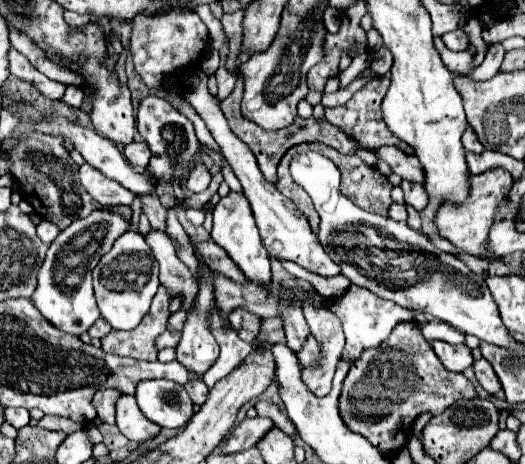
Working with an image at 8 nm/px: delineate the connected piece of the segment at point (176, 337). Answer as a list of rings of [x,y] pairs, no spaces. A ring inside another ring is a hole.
[[[167,330],[167,332],[163,332],[163,334],[155,340],[155,344],[157,344],[157,350],[177,348],[179,340],[181,340],[181,332],[171,332],[171,330]]]

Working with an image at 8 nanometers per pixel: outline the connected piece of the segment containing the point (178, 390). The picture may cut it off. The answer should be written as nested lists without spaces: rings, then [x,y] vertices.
[[[143,380],[135,398],[141,412],[163,428],[183,428],[193,416],[193,402],[187,390],[173,380]]]

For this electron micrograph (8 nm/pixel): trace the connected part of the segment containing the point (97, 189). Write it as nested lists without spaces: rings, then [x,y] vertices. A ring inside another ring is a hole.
[[[83,164],[79,168],[79,178],[83,188],[101,204],[101,206],[129,206],[133,202],[133,192],[127,188],[121,188],[115,180],[109,180],[107,176],[101,176],[101,172],[95,172],[95,168],[89,168],[89,164]]]

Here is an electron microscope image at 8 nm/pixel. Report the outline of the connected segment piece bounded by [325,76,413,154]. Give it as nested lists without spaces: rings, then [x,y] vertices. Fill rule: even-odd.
[[[375,76],[375,78],[371,78],[359,92],[353,94],[353,98],[347,104],[337,106],[337,108],[325,108],[325,120],[329,120],[333,126],[341,128],[347,136],[353,136],[353,140],[357,140],[363,148],[377,150],[381,146],[397,146],[403,152],[413,154],[413,148],[409,144],[405,144],[403,140],[399,140],[387,128],[387,124],[383,122],[383,116],[381,116],[381,100],[383,100],[387,88],[389,88],[389,78],[387,76]]]

